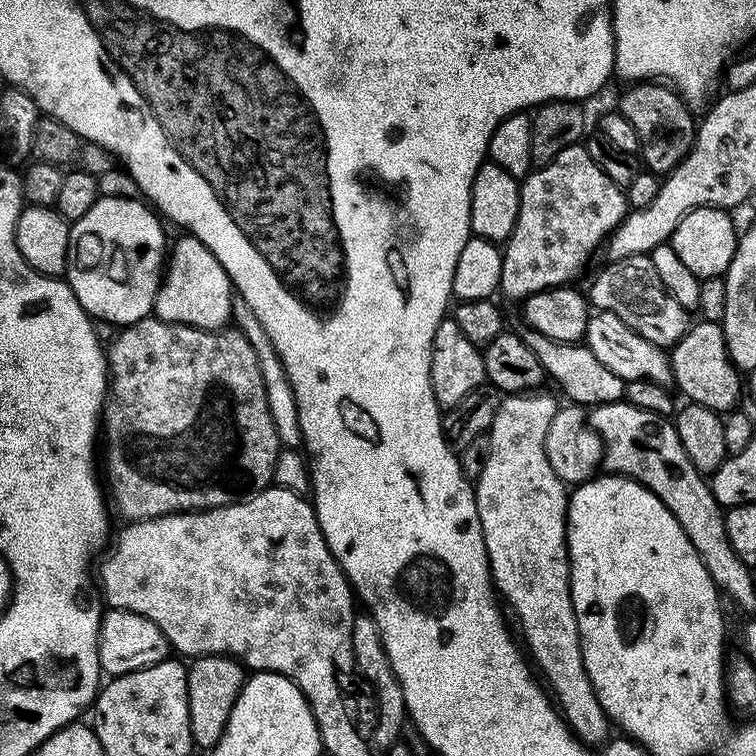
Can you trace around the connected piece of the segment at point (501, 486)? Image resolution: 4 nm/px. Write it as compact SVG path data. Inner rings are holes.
M508 394L500 401L498 414L494 414L494 422L487 433L486 466L482 466L482 474L474 480L478 518L482 522L488 569L492 572L495 591L520 619L520 632L524 635L525 644L523 647L531 663L538 672L540 667L539 675L543 683L550 689L559 711L567 720L568 727L576 733L577 739L588 746L600 746L609 739L610 721L598 702L598 694L594 694L590 674L586 674L586 666L582 662L580 631L572 605L572 571L568 565L570 492L558 474L554 474L554 466L550 466L550 458L546 458L544 445L546 430L550 430L550 422L554 422L558 403L552 396L536 395L540 394Z

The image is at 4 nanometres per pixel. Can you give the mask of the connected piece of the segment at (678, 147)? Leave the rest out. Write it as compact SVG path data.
M632 82L620 96L618 110L634 126L640 143L639 159L647 171L657 174L673 172L692 149L696 137L697 121L692 121L693 109L675 88L664 82Z

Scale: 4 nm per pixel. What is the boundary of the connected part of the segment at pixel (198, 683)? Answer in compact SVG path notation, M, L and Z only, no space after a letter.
M198 656L187 665L188 705L190 706L190 734L197 749L215 749L226 730L230 710L244 689L246 669L230 656Z

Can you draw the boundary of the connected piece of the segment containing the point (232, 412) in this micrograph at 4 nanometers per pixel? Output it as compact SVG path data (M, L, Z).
M145 318L136 324L121 327L117 332L120 333L113 338L112 345L109 343L106 348L106 355L108 357L108 399L104 402L104 414L102 417L102 468L103 471L104 468L108 471L106 488L110 493L111 503L114 505L114 508L114 503L116 503L116 508L125 516L123 518L125 521L135 522L137 520L149 520L155 516L169 516L175 512L203 512L205 508L221 508L227 504L234 504L237 500L251 493L258 492L261 488L269 487L273 483L274 466L278 462L278 454L282 445L278 438L278 430L274 430L274 418L270 418L270 404L266 402L266 386L262 386L262 368L258 366L258 356L254 354L254 346L250 346L250 342L246 342L246 338L236 327L225 326L215 330L211 328L191 328L185 324L171 324L165 320Z

